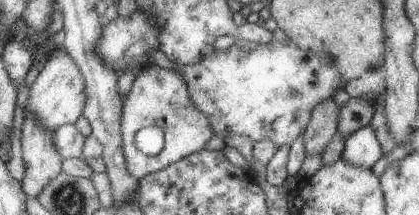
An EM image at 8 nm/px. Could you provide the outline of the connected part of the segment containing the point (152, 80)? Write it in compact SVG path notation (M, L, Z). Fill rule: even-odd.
M152 62L136 75L126 98L122 98L121 133L129 173L138 180L179 161L182 157L205 150L207 141L215 134L207 115L199 110L190 98L182 73ZM149 126L162 128L167 134L163 149L154 156L141 153L134 138L137 131Z

